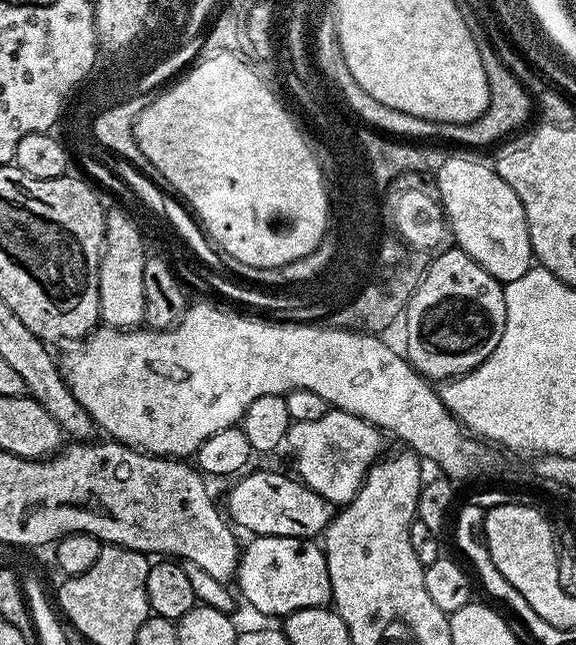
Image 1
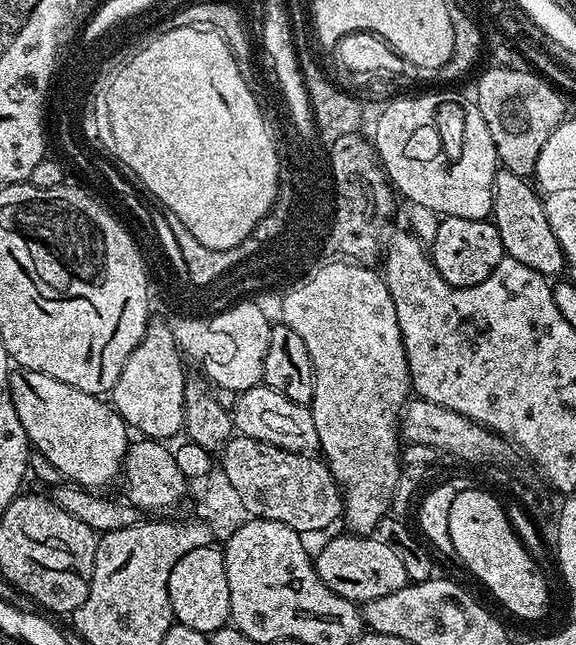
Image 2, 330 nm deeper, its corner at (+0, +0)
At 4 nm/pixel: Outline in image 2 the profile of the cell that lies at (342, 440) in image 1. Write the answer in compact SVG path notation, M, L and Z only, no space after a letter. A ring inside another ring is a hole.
M261 382L255 388L247 389L236 397L236 404L231 408L232 426L239 435L249 436L258 442L270 442L282 450L301 454L312 454L320 447L318 430L314 430L314 418L309 405L290 402L278 390L269 388Z

